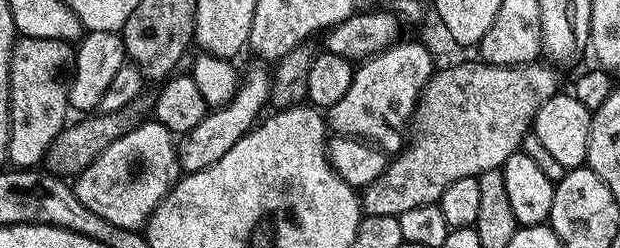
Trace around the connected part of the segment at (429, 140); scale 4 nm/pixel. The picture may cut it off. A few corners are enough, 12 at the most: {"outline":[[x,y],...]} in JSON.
{"outline":[[544,62],[440,67],[367,216],[502,168],[560,95]]}

